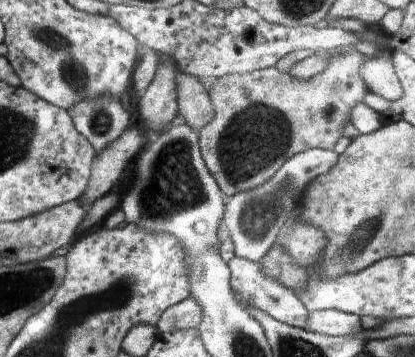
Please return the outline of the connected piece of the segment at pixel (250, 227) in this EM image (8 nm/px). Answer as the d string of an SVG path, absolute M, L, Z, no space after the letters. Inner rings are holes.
M319 147L307 149L291 157L266 183L226 198L222 221L229 228L229 236L234 244L234 254L248 261L261 262L273 248L278 234L283 230L296 197L299 197L302 192L301 187L317 180L320 175L329 173L338 161L338 154L333 149Z

